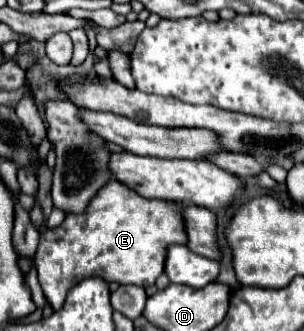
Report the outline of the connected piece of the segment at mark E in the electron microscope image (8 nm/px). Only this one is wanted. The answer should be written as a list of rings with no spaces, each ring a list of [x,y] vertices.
[[[110,180],[90,200],[86,212],[66,212],[64,222],[40,234],[34,258],[38,280],[52,310],[60,310],[66,294],[76,282],[98,276],[102,280],[134,286],[150,286],[164,272],[164,254],[170,244],[184,244],[182,208],[174,202],[148,200],[134,190]]]

